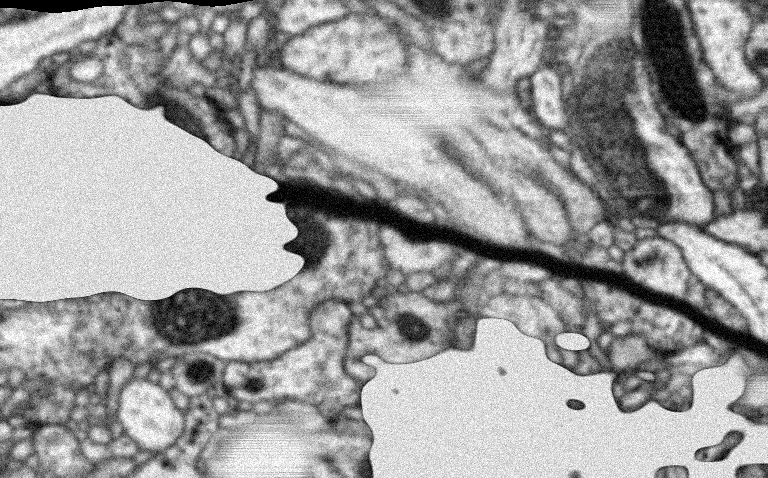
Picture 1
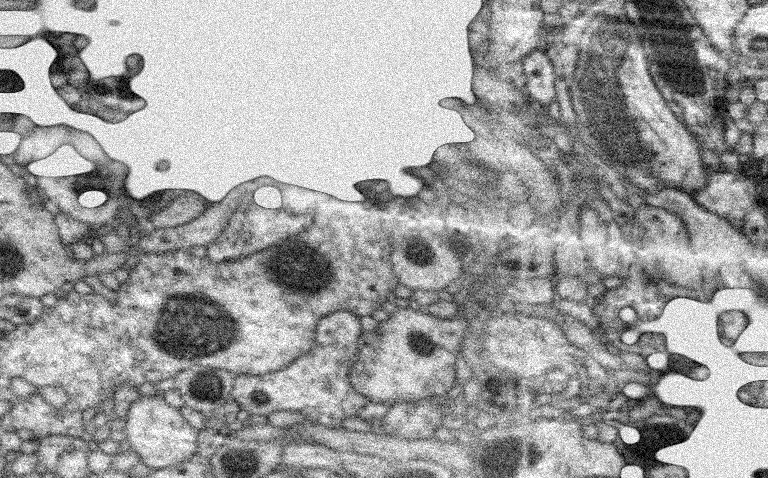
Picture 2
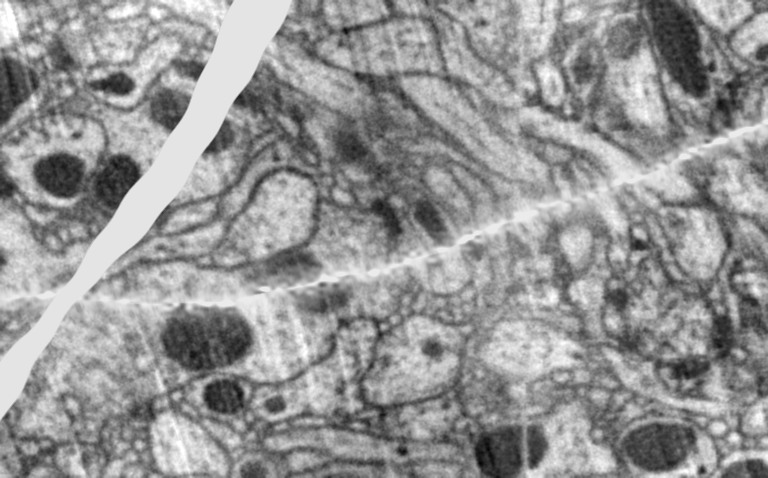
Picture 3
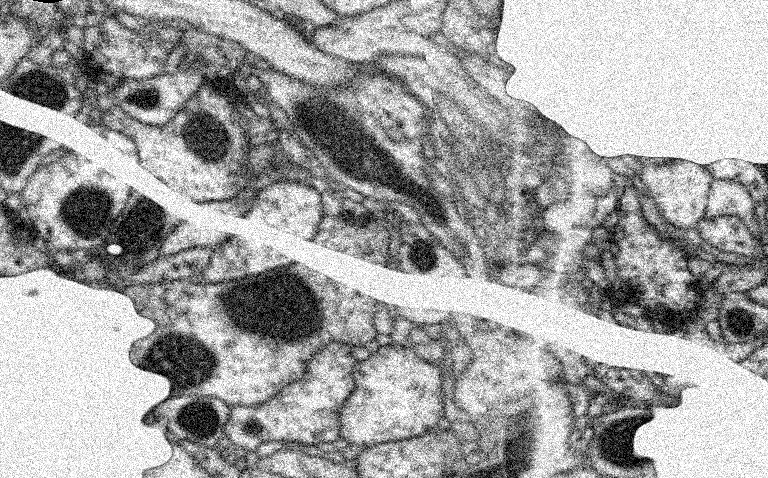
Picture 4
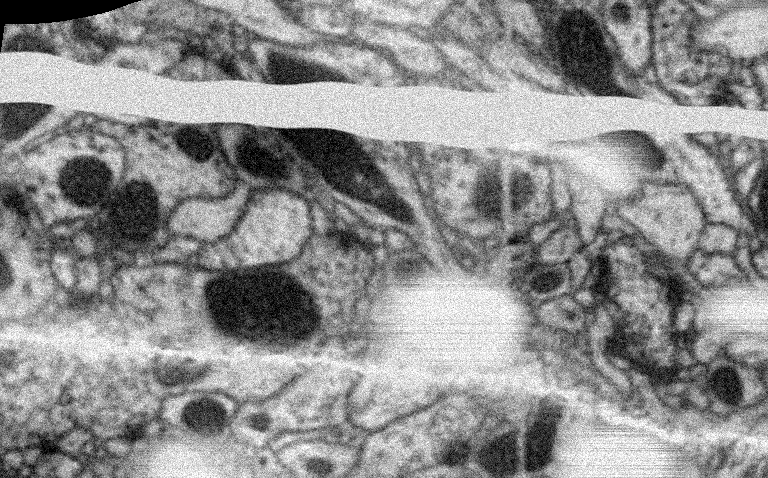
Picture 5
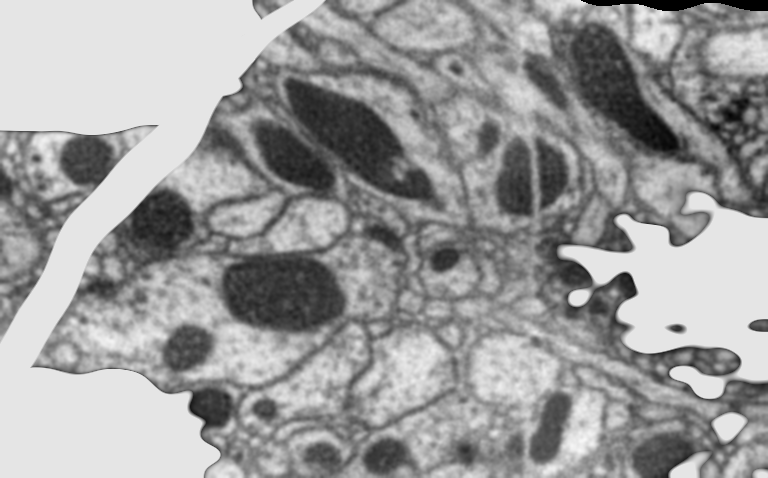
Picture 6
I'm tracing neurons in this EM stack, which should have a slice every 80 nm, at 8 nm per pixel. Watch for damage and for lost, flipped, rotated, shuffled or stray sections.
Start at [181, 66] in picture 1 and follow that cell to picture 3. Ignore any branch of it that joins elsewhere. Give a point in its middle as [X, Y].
[122, 86]

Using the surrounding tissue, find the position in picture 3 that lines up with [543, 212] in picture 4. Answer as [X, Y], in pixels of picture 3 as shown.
[558, 231]

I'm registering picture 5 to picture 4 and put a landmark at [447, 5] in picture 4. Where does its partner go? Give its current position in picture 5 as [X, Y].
[436, 3]

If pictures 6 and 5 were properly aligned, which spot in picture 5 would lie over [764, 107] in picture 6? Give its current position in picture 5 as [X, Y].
[745, 92]

